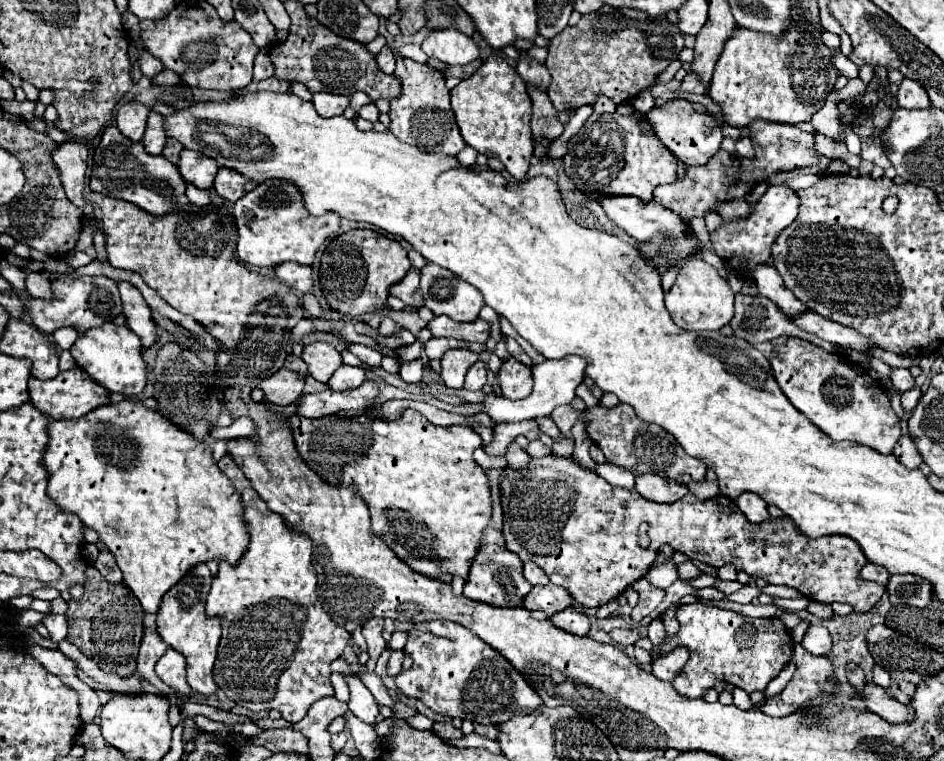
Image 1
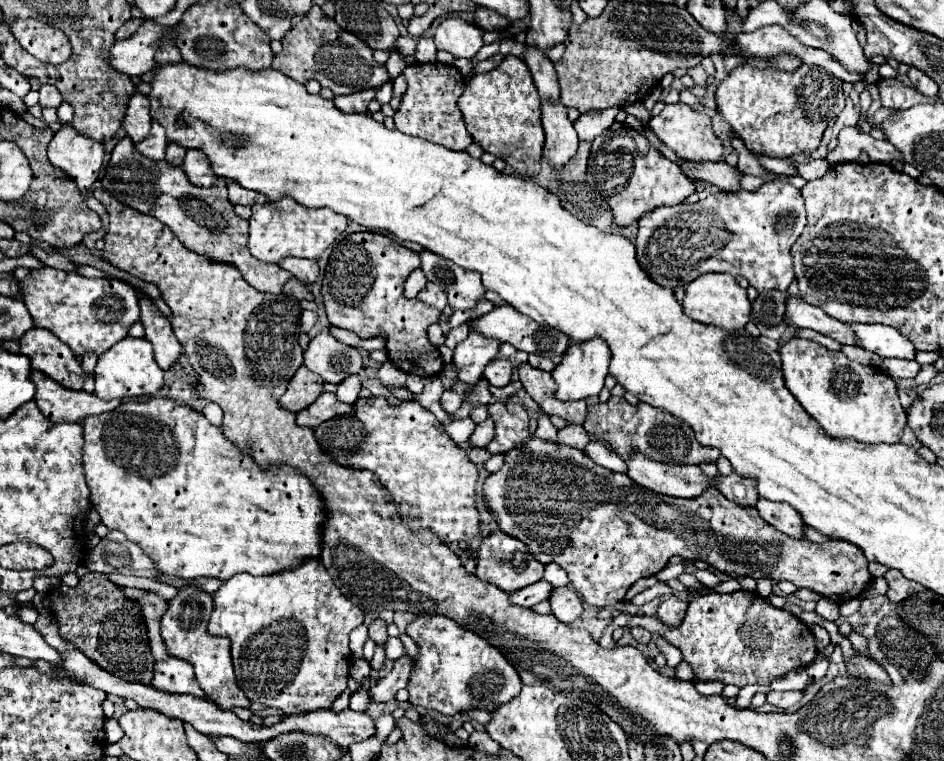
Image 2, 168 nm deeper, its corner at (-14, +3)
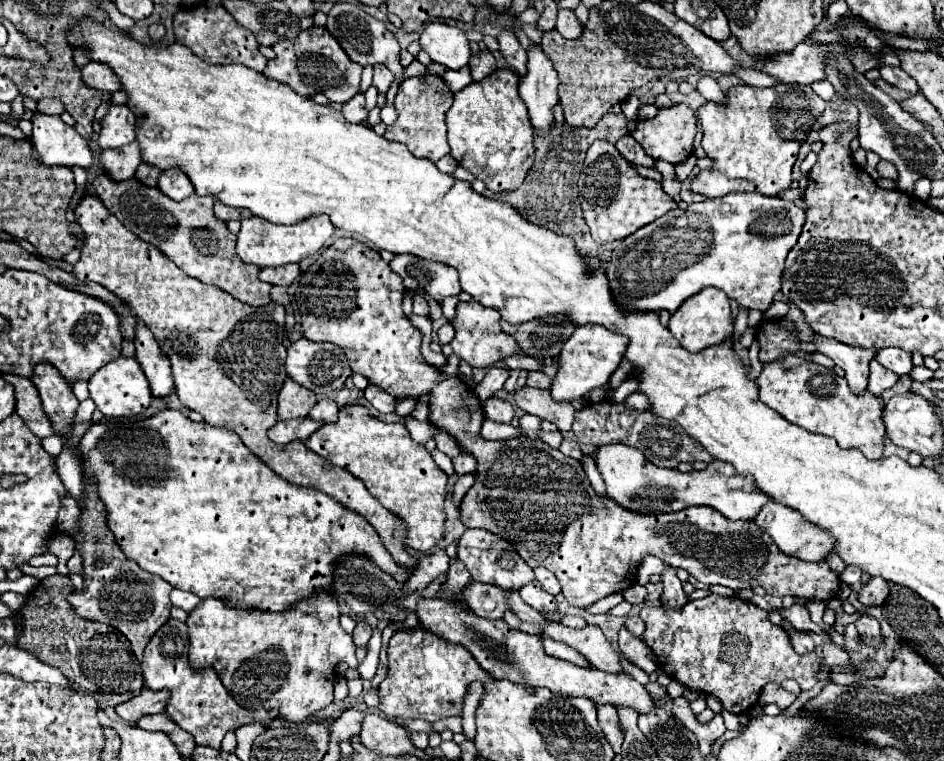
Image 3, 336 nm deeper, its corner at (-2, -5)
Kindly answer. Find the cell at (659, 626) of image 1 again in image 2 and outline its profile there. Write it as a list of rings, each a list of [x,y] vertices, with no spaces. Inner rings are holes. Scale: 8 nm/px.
[[[670,596],[666,602],[662,602],[662,606],[658,608],[658,620],[666,626],[666,628],[676,628],[680,626],[684,612],[686,612],[688,604],[676,596]]]

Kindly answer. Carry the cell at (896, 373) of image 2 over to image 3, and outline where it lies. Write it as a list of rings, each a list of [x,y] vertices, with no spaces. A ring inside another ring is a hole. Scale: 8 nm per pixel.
[[[878,360],[870,362],[870,384],[868,390],[872,394],[882,394],[886,388],[892,388],[898,382],[898,376],[894,372],[884,370],[884,366]]]

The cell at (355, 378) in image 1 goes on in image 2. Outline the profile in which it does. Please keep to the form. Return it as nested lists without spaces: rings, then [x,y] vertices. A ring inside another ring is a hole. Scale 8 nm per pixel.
[[[348,376],[348,380],[344,380],[344,382],[338,384],[336,396],[338,396],[338,400],[342,400],[346,404],[354,404],[356,398],[358,398],[358,394],[360,394],[360,390],[362,390],[360,376]]]

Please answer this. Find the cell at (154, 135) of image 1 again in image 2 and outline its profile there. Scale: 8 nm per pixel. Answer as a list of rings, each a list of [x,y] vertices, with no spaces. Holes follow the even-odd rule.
[[[152,122],[152,130],[150,130],[150,136],[144,138],[140,144],[136,144],[136,150],[142,152],[144,156],[148,158],[154,158],[154,160],[164,160],[164,152],[168,148],[168,136],[164,132],[164,126],[160,122]]]

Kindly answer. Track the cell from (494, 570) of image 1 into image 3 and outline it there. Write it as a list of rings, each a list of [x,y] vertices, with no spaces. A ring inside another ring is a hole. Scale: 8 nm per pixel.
[[[466,530],[458,542],[458,558],[464,562],[464,566],[468,568],[474,580],[496,584],[504,590],[506,588],[520,590],[524,584],[534,580],[532,568],[520,558],[520,554],[512,548],[512,544],[508,544],[504,538],[486,530]]]

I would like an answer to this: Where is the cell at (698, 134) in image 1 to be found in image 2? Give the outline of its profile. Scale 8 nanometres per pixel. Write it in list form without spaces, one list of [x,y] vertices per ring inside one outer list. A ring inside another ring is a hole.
[[[666,104],[658,116],[650,118],[650,128],[662,142],[668,144],[668,148],[672,148],[678,156],[688,158],[692,162],[720,162],[720,158],[724,156],[724,144],[712,130],[712,118],[704,110],[696,110],[690,104]]]

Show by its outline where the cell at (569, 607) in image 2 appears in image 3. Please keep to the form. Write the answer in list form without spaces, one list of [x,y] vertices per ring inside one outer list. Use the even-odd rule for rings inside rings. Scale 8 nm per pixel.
[[[532,580],[520,588],[520,596],[538,612],[556,612],[556,598],[540,588],[538,580]]]

